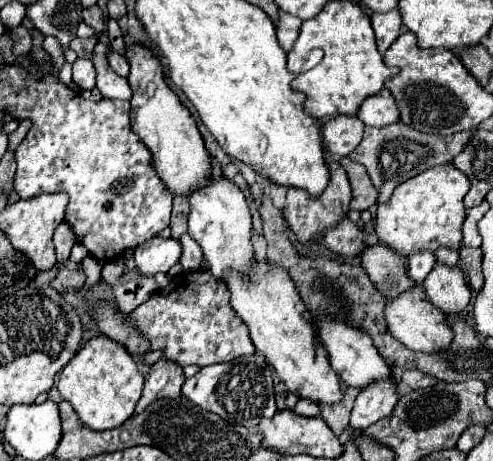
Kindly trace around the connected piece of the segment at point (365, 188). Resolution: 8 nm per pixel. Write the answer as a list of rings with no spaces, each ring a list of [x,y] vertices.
[[[341,158],[341,166],[345,168],[349,182],[351,182],[351,190],[353,190],[353,200],[351,200],[349,208],[359,210],[359,212],[371,208],[377,200],[377,190],[369,180],[367,170],[361,164],[351,162],[351,158]]]

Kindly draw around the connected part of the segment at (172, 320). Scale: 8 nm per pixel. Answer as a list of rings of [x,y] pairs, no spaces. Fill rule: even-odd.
[[[189,270],[173,278],[171,288],[165,286],[163,290],[157,290],[147,302],[137,306],[131,314],[127,314],[127,322],[149,342],[151,352],[161,350],[165,360],[177,362],[179,366],[207,366],[215,362],[229,362],[239,356],[251,356],[255,354],[255,346],[249,338],[247,324],[235,314],[235,310],[229,304],[229,290],[223,284],[223,280],[217,280],[209,274],[209,270]]]

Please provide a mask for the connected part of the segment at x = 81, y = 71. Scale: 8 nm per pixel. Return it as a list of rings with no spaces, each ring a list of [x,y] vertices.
[[[77,58],[73,64],[73,82],[83,90],[95,88],[95,68],[89,58]]]

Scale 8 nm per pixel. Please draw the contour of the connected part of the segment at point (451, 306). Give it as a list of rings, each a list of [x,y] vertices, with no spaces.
[[[437,262],[435,270],[431,270],[431,274],[425,278],[423,288],[427,292],[429,302],[445,316],[461,314],[471,300],[471,290],[465,282],[463,272],[457,266],[447,268],[439,266]]]

